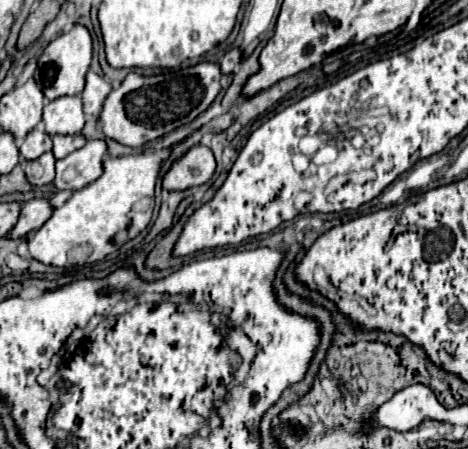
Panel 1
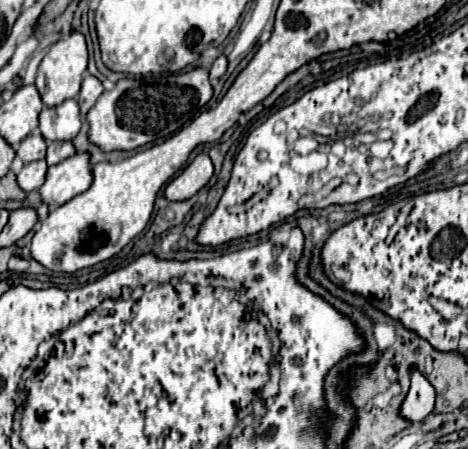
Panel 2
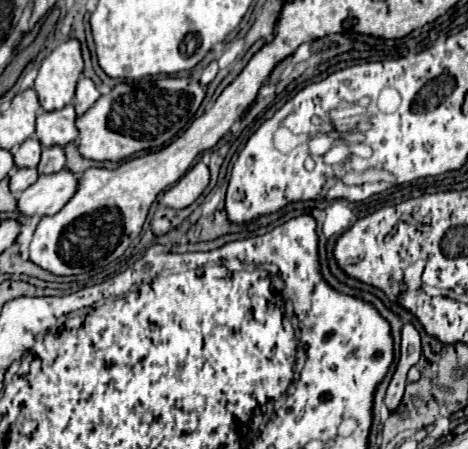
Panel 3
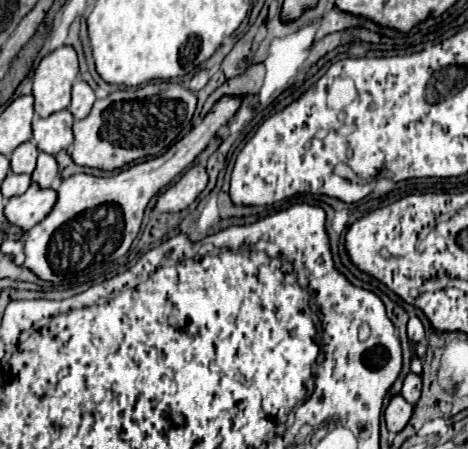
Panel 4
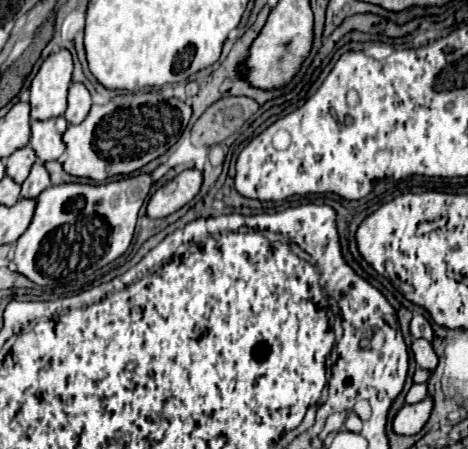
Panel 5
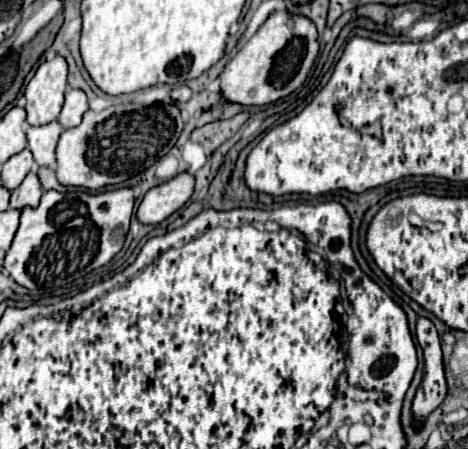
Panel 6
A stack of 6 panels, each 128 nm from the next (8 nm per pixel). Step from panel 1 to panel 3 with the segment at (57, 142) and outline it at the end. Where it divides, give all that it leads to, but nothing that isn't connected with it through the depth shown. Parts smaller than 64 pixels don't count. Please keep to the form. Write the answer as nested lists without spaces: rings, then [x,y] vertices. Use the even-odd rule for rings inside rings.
[[[52,146],[52,148],[44,148],[42,150],[42,160],[38,164],[38,172],[40,174],[58,172],[64,166],[66,166],[66,156],[64,156],[64,148],[62,146]]]

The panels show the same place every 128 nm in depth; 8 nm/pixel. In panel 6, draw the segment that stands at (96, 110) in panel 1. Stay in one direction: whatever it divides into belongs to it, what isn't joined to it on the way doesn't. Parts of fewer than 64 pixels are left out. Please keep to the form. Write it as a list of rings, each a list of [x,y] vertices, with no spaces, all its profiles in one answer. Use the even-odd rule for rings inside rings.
[[[70,88],[66,92],[66,102],[64,102],[64,108],[60,112],[58,122],[64,128],[74,128],[74,126],[78,126],[82,122],[82,116],[84,116],[86,110],[88,110],[88,98],[86,98],[84,90]]]

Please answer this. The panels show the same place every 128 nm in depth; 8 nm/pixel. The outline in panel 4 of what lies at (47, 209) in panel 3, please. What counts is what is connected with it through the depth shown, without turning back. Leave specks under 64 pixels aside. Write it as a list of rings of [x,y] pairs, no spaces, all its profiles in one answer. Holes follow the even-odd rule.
[[[32,184],[24,194],[14,196],[6,204],[6,218],[22,230],[30,230],[36,226],[48,212],[52,212],[56,204],[56,190],[54,188],[40,188]]]

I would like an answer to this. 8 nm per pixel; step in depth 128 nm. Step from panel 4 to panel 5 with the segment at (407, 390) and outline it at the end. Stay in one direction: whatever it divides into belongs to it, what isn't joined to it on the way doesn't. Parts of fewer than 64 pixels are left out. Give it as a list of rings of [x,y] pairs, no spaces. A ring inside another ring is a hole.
[[[427,383],[412,384],[412,387],[408,391],[405,402],[408,404],[414,404],[422,401],[428,394]]]

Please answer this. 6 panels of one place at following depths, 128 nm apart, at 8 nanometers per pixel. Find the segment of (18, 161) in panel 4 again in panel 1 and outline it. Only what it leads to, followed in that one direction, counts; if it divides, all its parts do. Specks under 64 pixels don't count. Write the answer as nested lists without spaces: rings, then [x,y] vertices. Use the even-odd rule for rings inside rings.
[[[36,128],[24,138],[24,142],[20,146],[20,154],[26,160],[36,160],[48,150],[52,150],[52,138],[44,130],[36,130]]]

